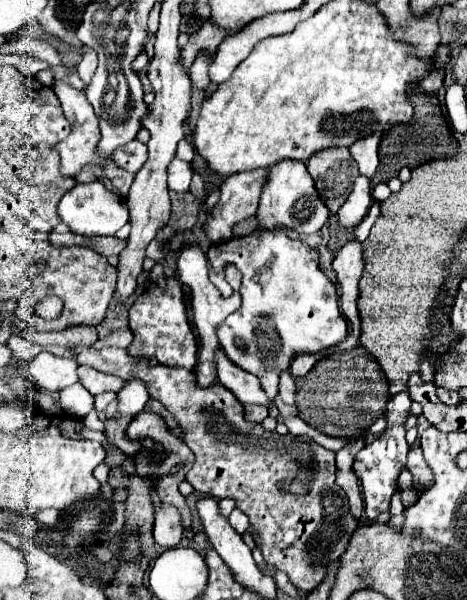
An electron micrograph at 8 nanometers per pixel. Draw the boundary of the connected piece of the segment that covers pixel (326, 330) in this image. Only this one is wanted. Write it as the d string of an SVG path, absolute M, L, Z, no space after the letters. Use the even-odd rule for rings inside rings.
M257 230L251 236L233 238L227 242L221 242L217 246L209 248L209 278L211 282L221 290L223 298L229 298L233 294L233 288L225 280L225 266L235 264L237 270L243 274L243 282L239 288L241 294L241 308L225 318L225 322L219 326L219 342L223 346L223 352L227 358L243 368L245 372L251 372L259 378L261 388L267 392L269 398L277 396L279 386L279 374L289 368L295 354L301 352L319 352L325 348L331 348L339 344L347 336L347 324L339 310L339 300L335 292L335 284L323 274L319 268L319 254L305 246L299 240L291 240L283 232L269 232L269 230ZM243 338L247 342L247 352L241 352L235 348L233 340Z

